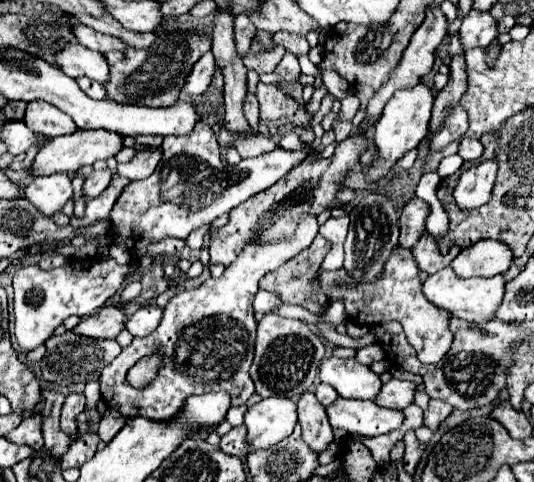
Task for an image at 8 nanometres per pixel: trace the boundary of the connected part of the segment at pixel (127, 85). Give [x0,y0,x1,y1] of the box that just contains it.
[106,33,210,107]

